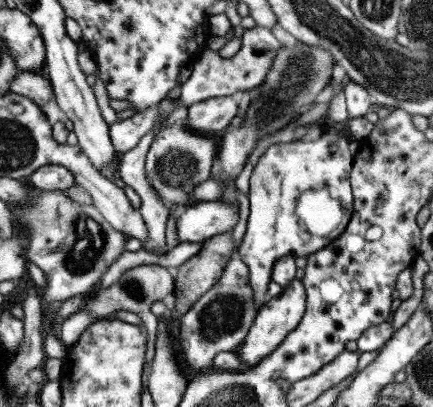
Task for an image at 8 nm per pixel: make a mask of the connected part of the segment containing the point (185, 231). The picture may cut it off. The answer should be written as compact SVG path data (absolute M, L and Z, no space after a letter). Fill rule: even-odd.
M220 200L195 202L185 206L185 210L178 213L175 220L176 239L178 239L178 243L204 241L211 236L232 230L237 220L237 206L233 206L233 204Z

